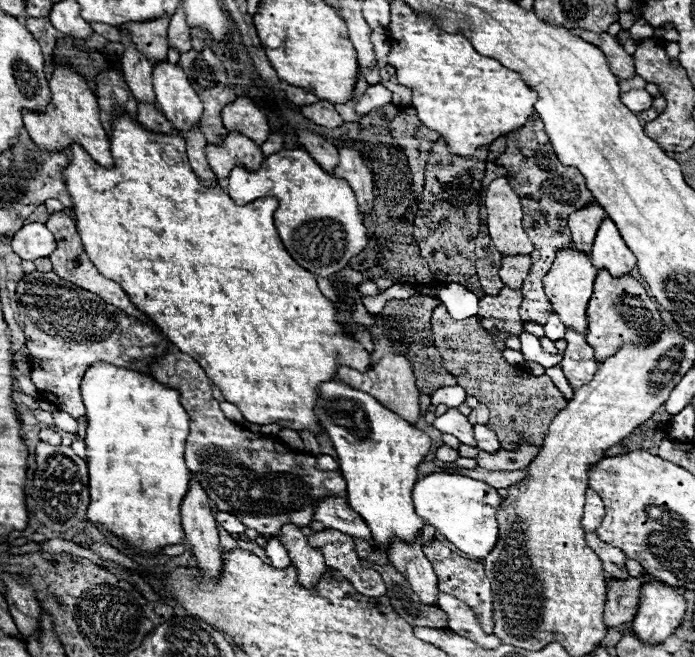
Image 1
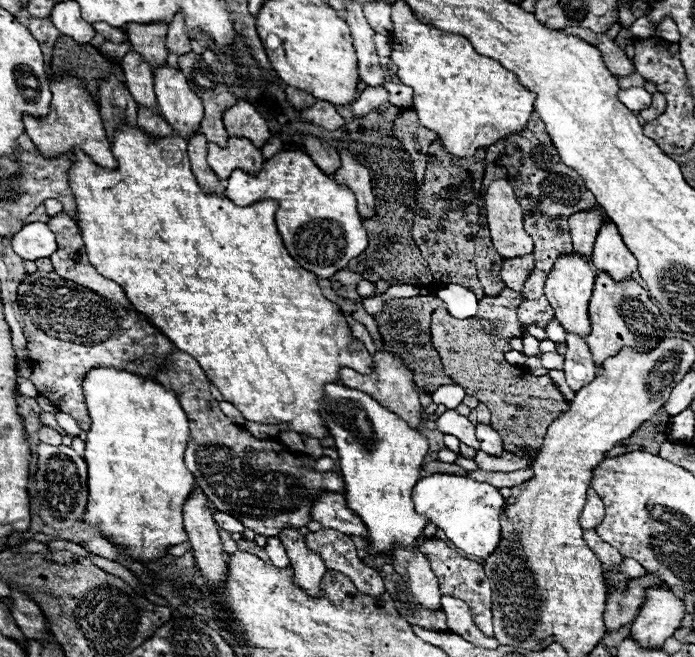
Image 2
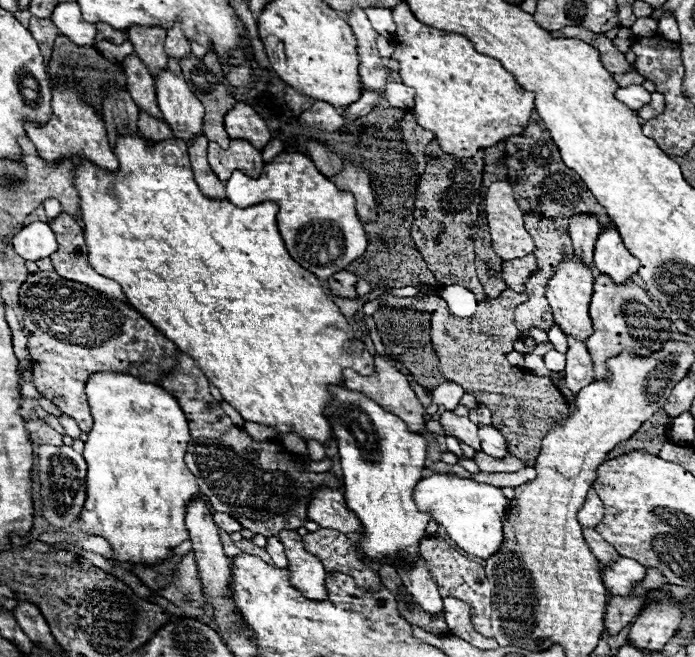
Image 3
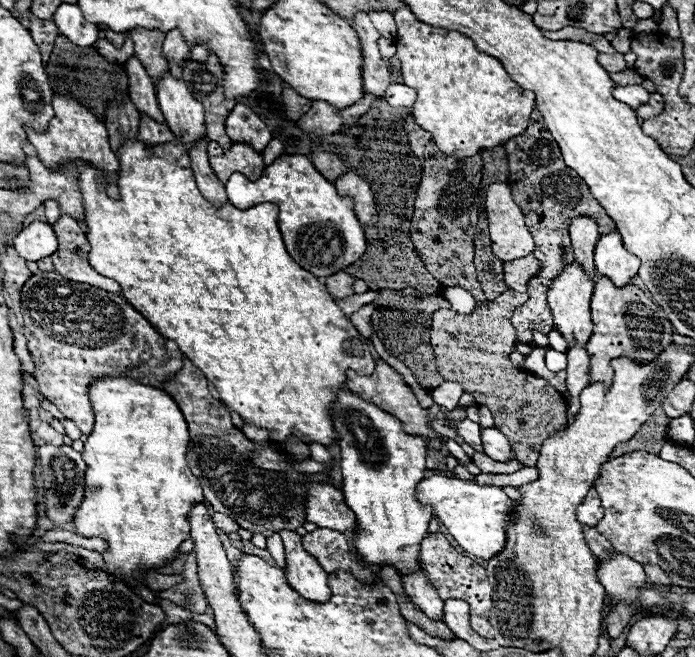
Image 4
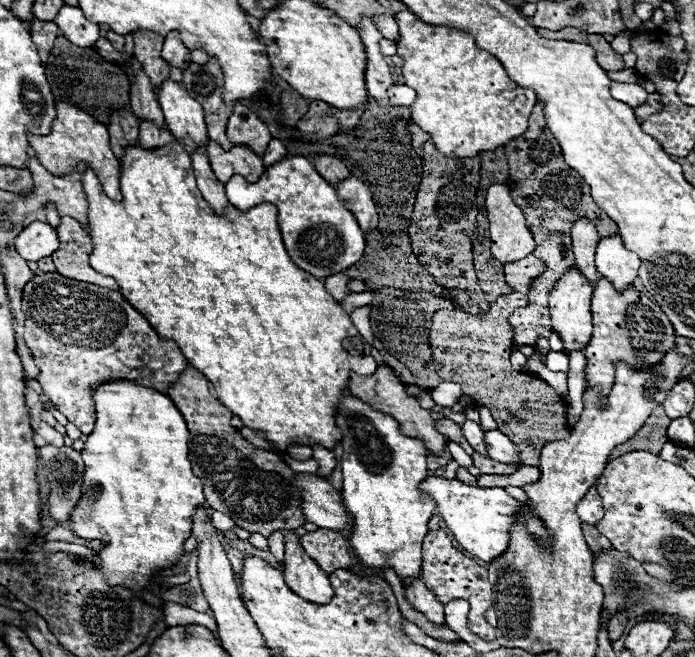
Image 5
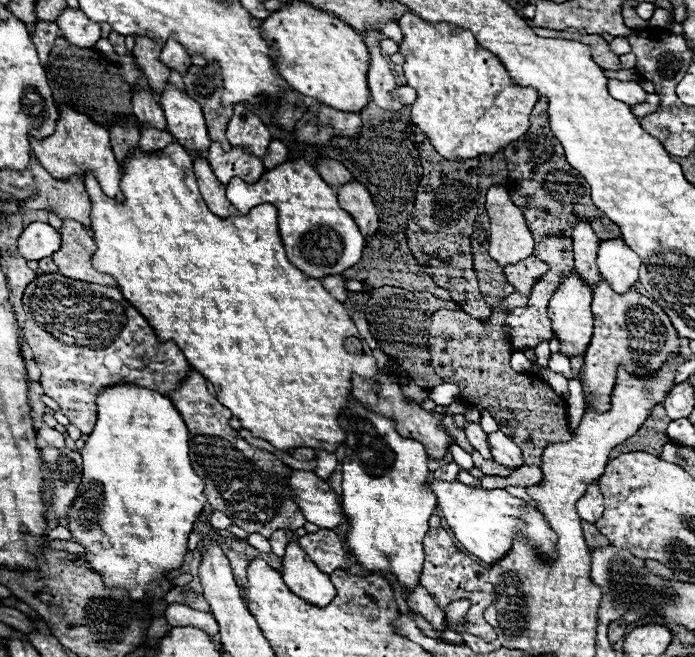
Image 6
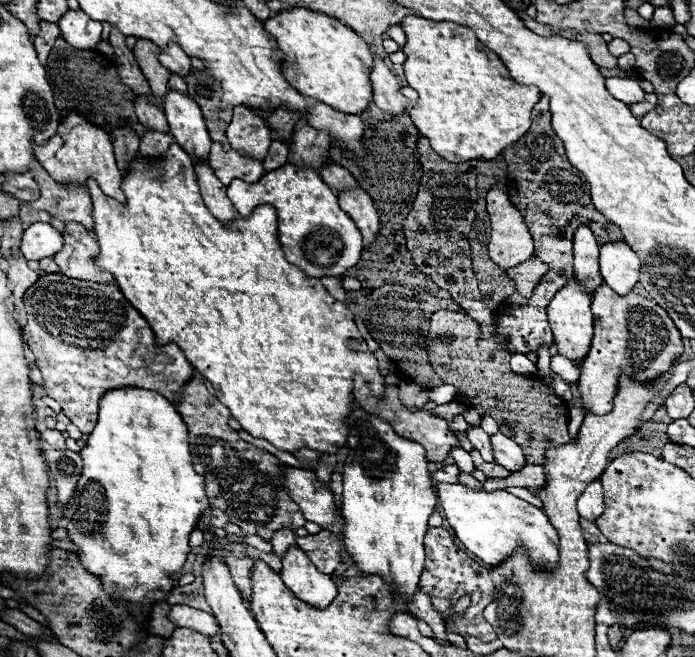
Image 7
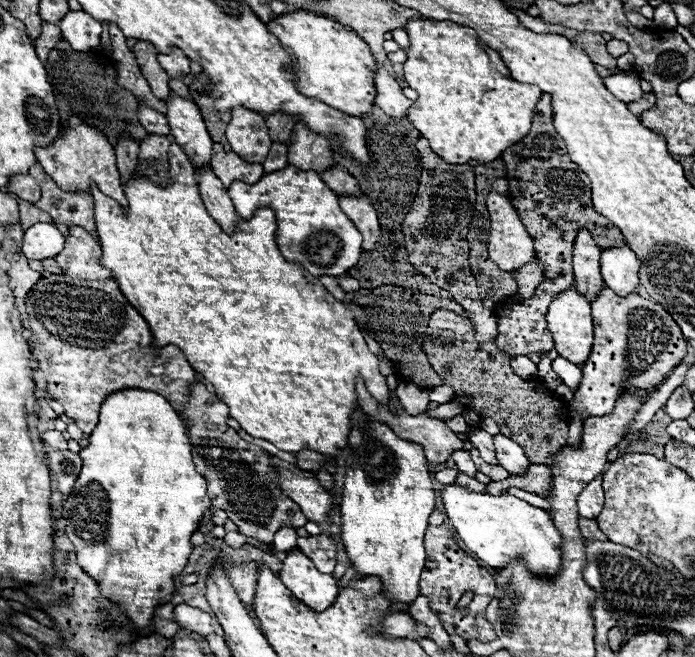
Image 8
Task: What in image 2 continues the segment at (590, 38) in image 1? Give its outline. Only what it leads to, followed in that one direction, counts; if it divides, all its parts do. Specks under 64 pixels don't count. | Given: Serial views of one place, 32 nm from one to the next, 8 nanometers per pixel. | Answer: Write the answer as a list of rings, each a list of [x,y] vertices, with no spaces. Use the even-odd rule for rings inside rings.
[[[566,28],[564,32],[568,32],[568,36],[578,36],[580,40],[596,46],[602,52],[604,64],[606,64],[606,68],[612,74],[626,76],[626,74],[632,74],[634,72],[634,64],[626,58],[626,54],[606,34],[596,34],[596,32],[586,30],[586,28]]]

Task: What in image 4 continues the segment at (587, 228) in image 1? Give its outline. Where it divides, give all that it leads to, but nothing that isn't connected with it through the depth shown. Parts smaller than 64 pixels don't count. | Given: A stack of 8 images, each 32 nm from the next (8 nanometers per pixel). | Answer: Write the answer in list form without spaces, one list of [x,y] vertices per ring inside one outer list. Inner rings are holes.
[[[590,218],[572,220],[570,238],[572,238],[576,262],[584,268],[584,272],[590,276],[590,280],[598,280],[598,274],[594,268],[594,248],[600,238],[596,222],[592,222]]]

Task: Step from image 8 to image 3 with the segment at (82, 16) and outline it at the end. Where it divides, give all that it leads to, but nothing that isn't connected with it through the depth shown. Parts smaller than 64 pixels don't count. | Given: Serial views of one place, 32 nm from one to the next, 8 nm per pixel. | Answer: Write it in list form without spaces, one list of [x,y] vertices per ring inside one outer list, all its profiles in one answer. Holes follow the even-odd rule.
[[[76,2],[58,4],[52,14],[52,22],[64,36],[68,36],[78,46],[90,46],[98,34],[96,26],[82,18],[80,6]]]

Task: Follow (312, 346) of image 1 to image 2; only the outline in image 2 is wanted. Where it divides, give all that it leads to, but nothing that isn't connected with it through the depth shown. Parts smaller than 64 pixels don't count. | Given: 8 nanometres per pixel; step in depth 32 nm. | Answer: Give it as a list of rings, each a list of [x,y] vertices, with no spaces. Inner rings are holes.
[[[124,124],[120,130],[116,130],[112,152],[118,160],[116,170],[106,170],[106,168],[96,166],[88,156],[82,156],[80,150],[76,150],[76,160],[70,168],[70,188],[74,188],[74,194],[76,194],[78,226],[80,226],[84,244],[86,244],[90,264],[102,276],[118,282],[124,288],[130,304],[138,312],[142,312],[158,330],[162,330],[162,334],[168,340],[172,340],[178,350],[190,354],[200,364],[200,368],[206,372],[208,380],[222,392],[224,400],[234,404],[246,420],[260,422],[260,424],[278,424],[282,432],[292,430],[298,434],[306,434],[306,436],[324,440],[328,436],[328,428],[326,428],[324,420],[320,418],[320,408],[326,398],[324,384],[338,382],[340,368],[352,368],[360,374],[372,372],[372,356],[368,354],[368,350],[364,348],[362,342],[354,342],[354,336],[352,336],[352,330],[350,330],[346,318],[342,320],[340,308],[334,302],[324,298],[316,276],[312,272],[300,268],[300,264],[296,264],[292,260],[292,256],[288,254],[288,250],[284,248],[282,238],[276,228],[276,222],[274,222],[278,204],[274,200],[264,200],[264,202],[256,202],[256,204],[240,208],[240,206],[232,204],[226,196],[210,196],[210,194],[206,196],[190,170],[184,138],[176,138],[176,136],[150,138],[142,130],[130,128],[128,124]]]

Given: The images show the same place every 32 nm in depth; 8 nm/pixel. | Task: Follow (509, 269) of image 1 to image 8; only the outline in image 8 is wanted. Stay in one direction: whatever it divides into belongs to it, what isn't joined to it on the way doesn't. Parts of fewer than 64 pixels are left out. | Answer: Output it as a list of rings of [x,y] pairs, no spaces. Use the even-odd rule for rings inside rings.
[[[532,260],[524,268],[514,270],[514,274],[516,274],[516,280],[518,280],[518,294],[528,298],[528,296],[532,296],[536,292],[536,286],[542,282],[544,266],[538,260]]]

